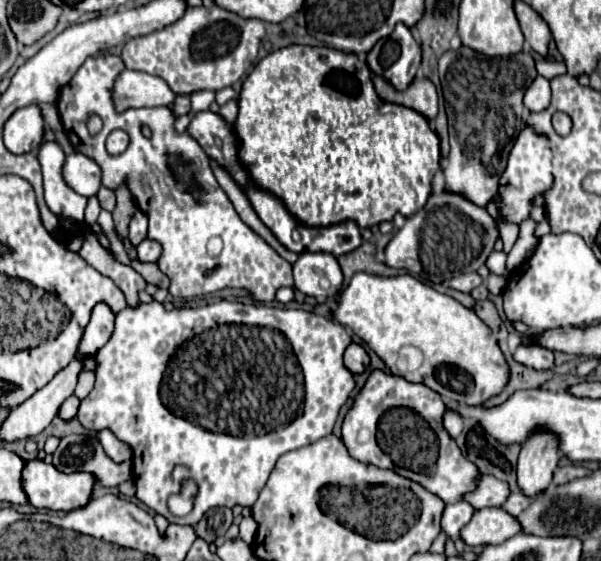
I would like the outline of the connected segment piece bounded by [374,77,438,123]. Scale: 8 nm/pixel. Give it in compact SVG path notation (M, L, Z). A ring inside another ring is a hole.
M374 77L374 89L382 101L390 101L394 105L404 105L414 111L418 111L422 117L426 117L428 123L436 119L438 113L438 95L436 87L428 79L414 79L408 87L408 91L392 91L390 83L384 83L384 79Z

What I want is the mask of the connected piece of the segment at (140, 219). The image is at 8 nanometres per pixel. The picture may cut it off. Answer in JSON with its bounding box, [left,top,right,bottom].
[128,211,148,247]

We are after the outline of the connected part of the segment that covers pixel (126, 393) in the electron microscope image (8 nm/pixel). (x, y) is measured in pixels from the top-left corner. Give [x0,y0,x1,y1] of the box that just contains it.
[78,301,356,525]

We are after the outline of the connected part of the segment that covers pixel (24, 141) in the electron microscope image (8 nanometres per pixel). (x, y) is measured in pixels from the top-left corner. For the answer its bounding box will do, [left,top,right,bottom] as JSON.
[2,105,44,155]

